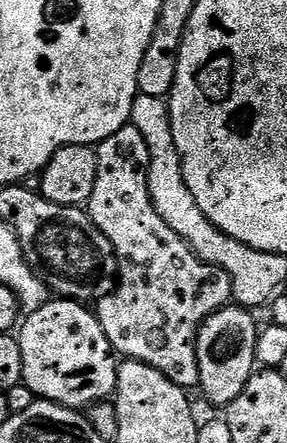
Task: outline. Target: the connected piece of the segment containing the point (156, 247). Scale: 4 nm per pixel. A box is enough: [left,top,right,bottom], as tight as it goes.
[86,122,232,390]

